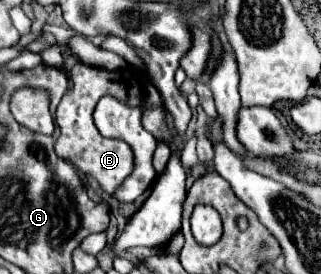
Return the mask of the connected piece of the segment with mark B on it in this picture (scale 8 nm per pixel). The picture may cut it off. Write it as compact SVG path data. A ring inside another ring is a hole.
M74 64L70 70L70 86L64 92L58 106L60 138L56 144L56 154L72 162L84 174L94 176L106 194L114 194L120 188L120 184L126 180L126 176L130 176L134 170L134 152L124 140L106 140L94 126L92 112L100 96L114 96L128 106L138 106L138 100L142 100L140 76L132 74L130 70L110 72L104 68Z

